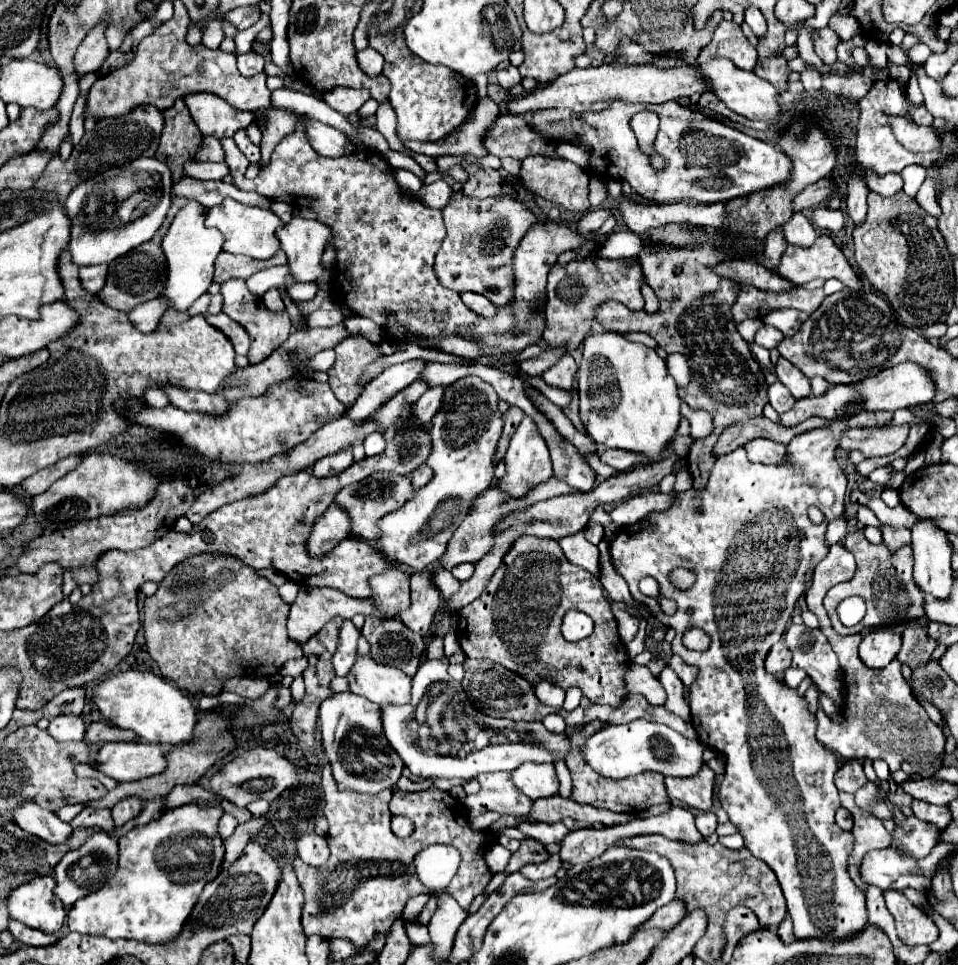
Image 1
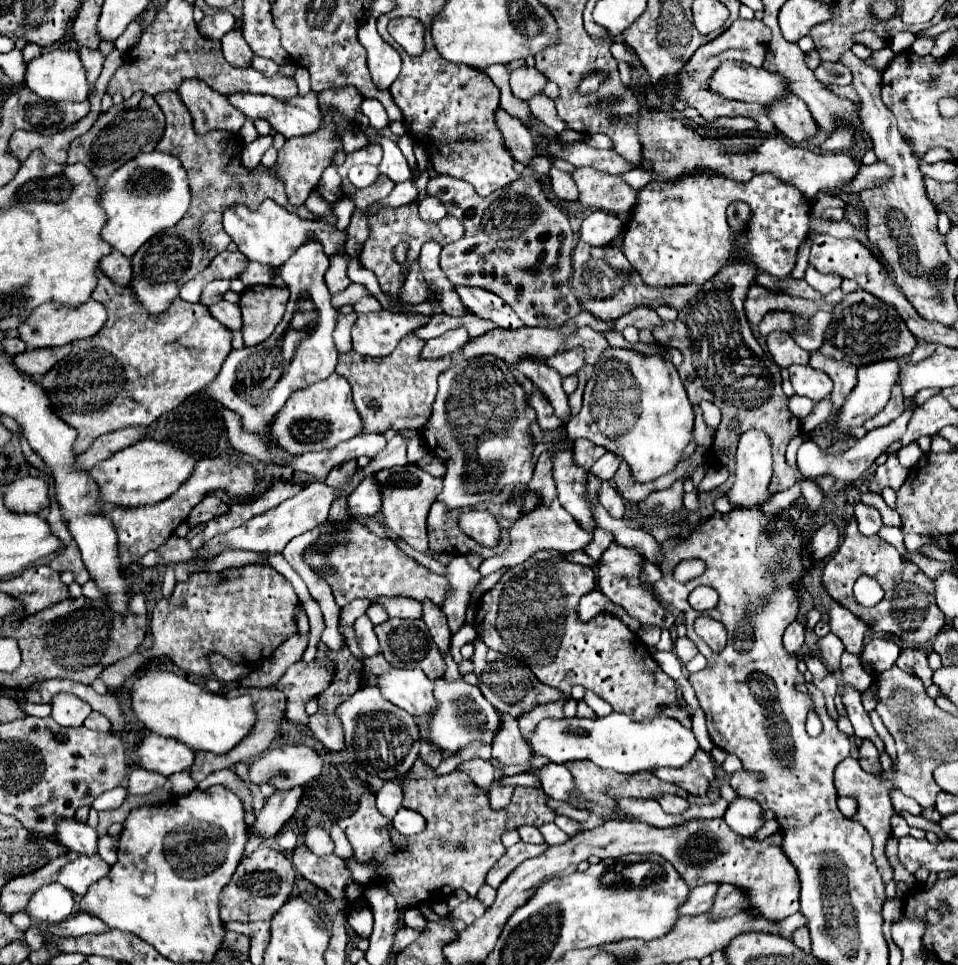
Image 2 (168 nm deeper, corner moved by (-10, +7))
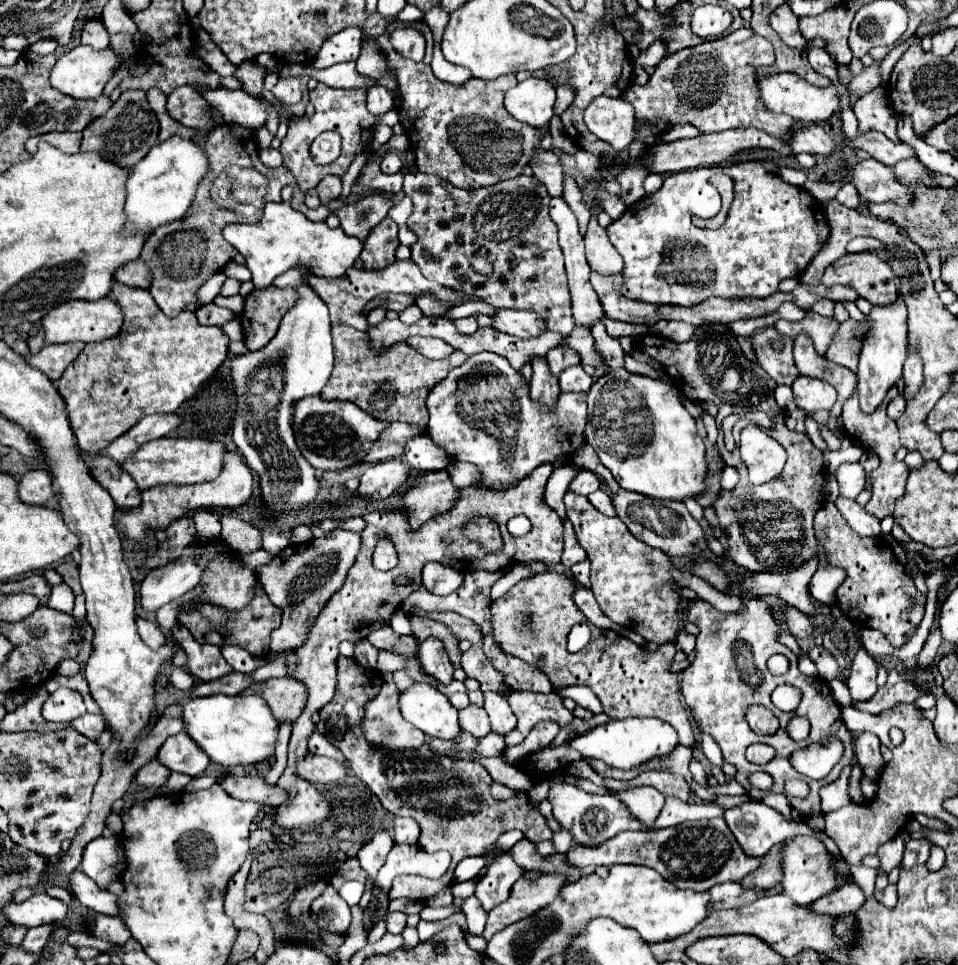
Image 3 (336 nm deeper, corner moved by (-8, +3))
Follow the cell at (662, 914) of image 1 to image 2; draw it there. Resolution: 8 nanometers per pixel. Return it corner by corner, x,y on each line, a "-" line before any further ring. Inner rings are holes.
703,884
699,888
693,888
689,892
689,900
687,904
681,906
681,916
685,914
701,914
707,912
713,906
713,898
717,894
719,884

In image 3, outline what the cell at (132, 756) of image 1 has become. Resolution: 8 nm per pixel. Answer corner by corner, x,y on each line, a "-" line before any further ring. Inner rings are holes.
185,732
169,736
159,748
157,760
171,772
181,772
189,776
199,776
209,764
207,754

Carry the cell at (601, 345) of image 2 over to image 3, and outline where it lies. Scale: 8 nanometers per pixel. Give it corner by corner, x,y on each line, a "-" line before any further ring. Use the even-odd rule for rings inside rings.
597,322
593,328
591,328
591,334
595,338
595,350
597,354
601,356
603,360
603,366
609,370
609,368
615,368
615,366
623,366
623,348
619,344
617,338
611,338
607,332
605,332
605,326
603,322

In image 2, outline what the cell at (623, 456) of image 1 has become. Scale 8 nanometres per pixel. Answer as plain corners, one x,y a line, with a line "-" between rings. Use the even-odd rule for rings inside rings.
607,452
607,454
603,454
603,456
593,464
591,474
595,474
599,480
611,480
611,478
615,476
617,468
619,468
619,462
621,462
621,460
617,460
617,456
613,456
611,452

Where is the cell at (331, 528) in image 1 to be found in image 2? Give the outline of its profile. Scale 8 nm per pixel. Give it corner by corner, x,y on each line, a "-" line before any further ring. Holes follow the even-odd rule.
371,474
361,480
361,484
349,494
349,514
357,520
375,516
381,510
381,486

